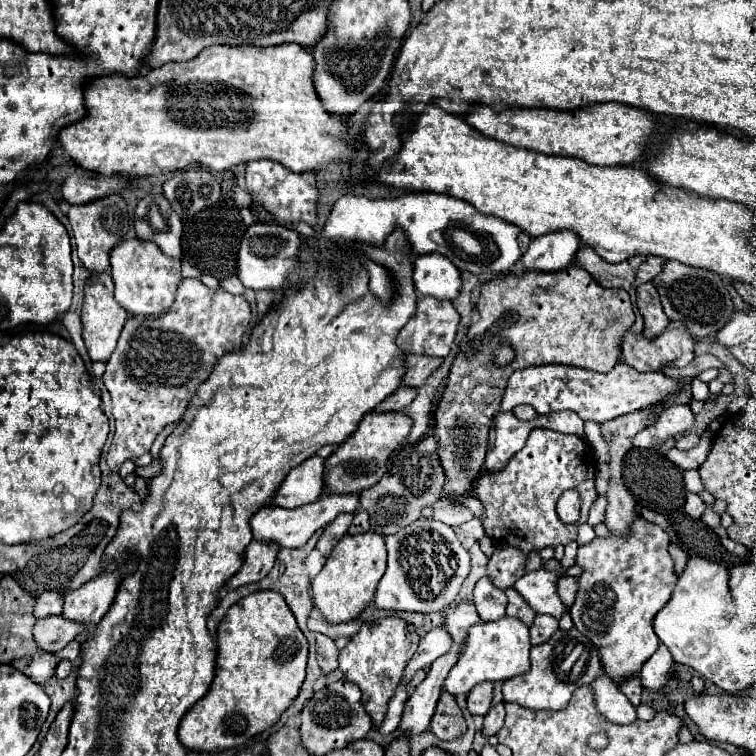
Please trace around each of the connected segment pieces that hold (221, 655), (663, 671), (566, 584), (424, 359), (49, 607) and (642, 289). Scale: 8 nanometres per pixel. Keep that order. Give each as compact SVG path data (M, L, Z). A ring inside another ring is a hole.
M263 590L253 592L247 598L235 602L221 624L217 626L217 668L211 690L197 702L179 724L179 740L187 750L195 752L221 752L239 744L245 744L251 736L271 728L279 716L297 698L305 680L309 644L299 630L293 612L281 594Z
M659 644L657 652L643 664L643 668L639 672L643 688L647 688L651 692L663 690L673 674L673 664L675 662L673 662L669 650L663 644Z
M573 576L559 578L559 596L567 608L575 602L575 594L577 594L577 580Z
M409 354L407 356L407 368L403 376L405 386L419 388L425 384L425 380L443 364L443 358L433 358L433 356L419 356L419 354Z
M43 592L35 598L35 618L45 618L51 614L61 614L61 606L63 606L63 596L57 592Z
M645 282L637 288L637 308L645 320L645 338L653 340L669 326L669 318L665 316L659 294L651 282Z

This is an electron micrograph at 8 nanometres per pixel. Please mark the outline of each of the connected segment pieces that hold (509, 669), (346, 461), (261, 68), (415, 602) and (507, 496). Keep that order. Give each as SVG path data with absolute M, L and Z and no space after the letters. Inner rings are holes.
M503 616L495 622L483 622L483 624L475 624L469 630L469 640L465 644L465 650L461 654L461 658L457 660L457 664L451 668L443 690L447 690L449 694L467 694L473 686L481 684L481 682L499 682L499 680L507 680L513 676L521 676L525 672L529 672L529 628L511 616Z
M369 412L359 422L357 432L343 442L327 460L325 472L325 492L363 492L371 488L387 470L389 456L401 446L401 442L409 436L411 430L409 416L403 412Z
M281 44L281 46L267 46L267 48L257 48L257 46L211 46L207 50L203 50L197 58L189 60L189 62L167 62L159 68L147 70L149 74L145 76L121 76L121 74L113 74L113 76L103 76L97 78L95 82L89 82L85 86L85 106L87 106L87 116L71 126L65 126L59 132L59 140L65 148L65 152L77 162L77 166L103 174L103 176L113 176L113 174L121 174L121 176L155 176L155 174L167 174L167 172L175 172L175 170L183 170L185 166L197 162L203 164L207 168L213 170L229 170L231 166L237 164L247 164L255 158L269 158L275 160L283 166L287 166L293 172L305 172L305 170L321 170L327 164L331 164L333 160L339 160L343 164L347 164L349 168L359 168L363 170L365 164L365 156L367 152L363 148L355 148L355 146L345 146L345 138L347 138L347 120L345 118L333 118L331 114L327 114L321 106L321 100L317 98L317 92L313 88L313 54L303 48L301 44Z
M419 518L405 526L405 530L385 536L385 544L389 554L387 570L375 590L375 604L379 608L431 614L441 612L457 598L461 582L471 570L471 558L449 526L437 520Z
M533 428L523 450L519 450L503 470L483 470L473 492L483 504L481 522L485 534L495 542L519 548L527 560L531 552L539 552L547 546L567 546L577 538L577 526L587 522L589 508L597 500L595 458L583 438L549 428ZM569 488L577 488L583 498L581 518L575 524L563 524L555 512L559 496Z

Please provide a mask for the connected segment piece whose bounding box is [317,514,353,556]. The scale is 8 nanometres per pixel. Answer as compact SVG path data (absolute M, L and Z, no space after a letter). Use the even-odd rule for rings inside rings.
M339 514L331 524L325 526L325 530L317 542L317 548L321 550L323 556L327 556L333 550L333 546L345 536L351 520L353 520L353 514Z

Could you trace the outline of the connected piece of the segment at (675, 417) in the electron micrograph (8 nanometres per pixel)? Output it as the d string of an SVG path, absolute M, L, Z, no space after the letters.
M673 404L669 408L665 408L665 412L659 416L659 420L641 430L635 438L633 438L633 448L653 448L659 446L663 442L667 442L669 438L673 438L675 434L685 434L691 430L695 422L695 416L689 408L689 404Z

